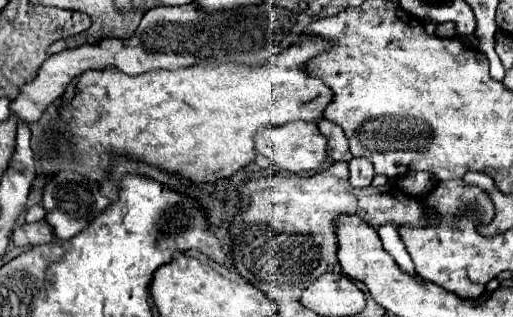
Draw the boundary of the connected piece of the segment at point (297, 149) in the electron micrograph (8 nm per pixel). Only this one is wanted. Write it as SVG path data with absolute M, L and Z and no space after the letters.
M288 122L278 128L266 128L256 134L256 150L270 158L280 170L290 172L308 172L308 170L322 170L324 162L328 160L328 140L324 140L318 126L312 122Z

